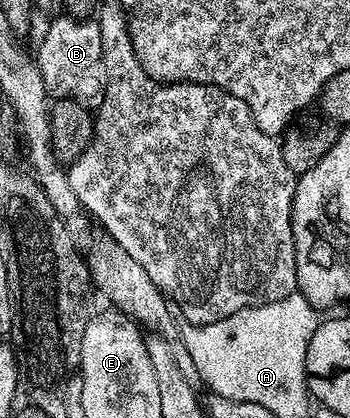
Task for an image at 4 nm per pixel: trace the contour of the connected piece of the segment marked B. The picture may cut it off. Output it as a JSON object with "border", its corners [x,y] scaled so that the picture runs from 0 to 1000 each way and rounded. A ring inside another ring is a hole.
{"border":[[[169,38],[134,72],[134,84],[111,100],[111,129],[106,146],[117,191],[129,191],[129,211],[149,237],[194,234],[220,239],[234,254],[251,258],[280,258],[294,246],[294,213],[306,206],[300,182],[300,153],[294,151],[294,127],[289,124],[289,77],[280,50],[229,48],[200,38]]]}

